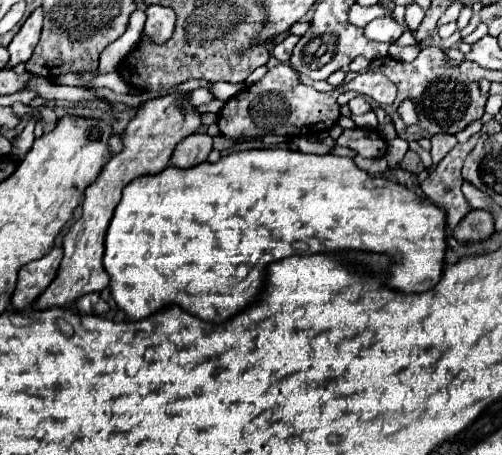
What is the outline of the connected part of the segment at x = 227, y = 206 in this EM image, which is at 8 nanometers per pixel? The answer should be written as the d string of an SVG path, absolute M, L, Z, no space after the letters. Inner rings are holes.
M254 148L254 150L238 150L232 154L222 156L218 162L202 162L192 168L176 168L168 166L162 172L154 176L140 176L134 182L130 182L124 188L122 200L114 210L114 218L106 232L104 242L104 268L110 276L110 294L116 302L116 306L128 316L128 320L142 320L154 312L158 312L162 306L168 306L170 302L182 306L186 312L200 316L206 322L224 322L226 318L234 316L238 310L246 308L262 290L264 286L264 268L266 264L274 262L276 258L288 258L294 254L316 254L316 252L338 252L338 250L372 250L372 252L386 252L394 258L390 268L388 286L394 286L396 290L406 292L426 292L438 284L442 264L444 264L444 250L446 250L446 214L436 204L418 198L412 190L400 186L398 182L392 182L384 176L372 176L364 170L360 170L352 158L334 156L334 154L304 154L304 152L292 152L282 148Z

